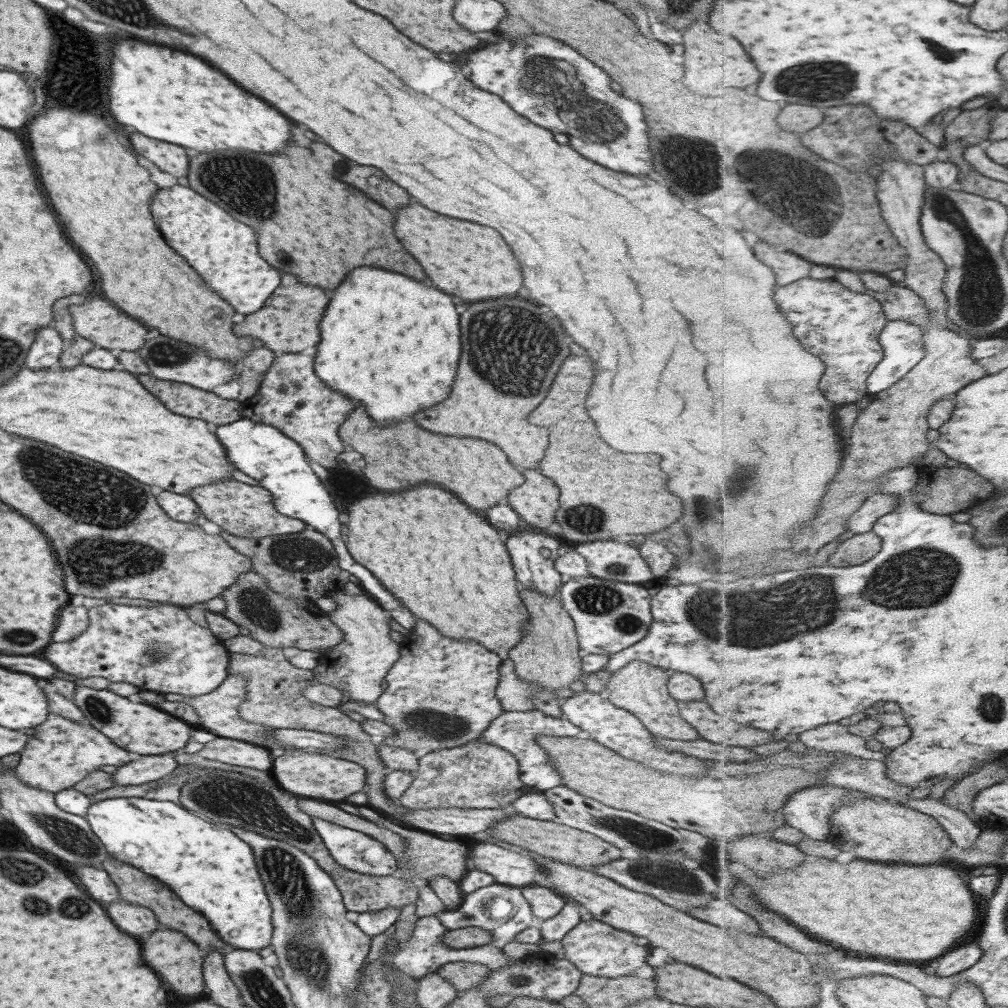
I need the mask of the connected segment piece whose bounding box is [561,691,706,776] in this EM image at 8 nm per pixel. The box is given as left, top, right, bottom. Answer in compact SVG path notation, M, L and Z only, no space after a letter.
M582 691L563 700L561 704L563 716L572 724L583 731L583 735L593 739L604 747L615 750L620 756L634 759L645 766L670 772L670 774L682 774L682 776L704 776L706 774L705 759L692 758L683 752L669 751L664 746L654 746L654 735L639 721L637 716L614 706L609 702L605 694Z

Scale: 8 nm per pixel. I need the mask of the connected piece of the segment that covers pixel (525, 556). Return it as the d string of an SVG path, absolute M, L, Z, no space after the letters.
M530 529L528 531L519 531L510 533L506 546L512 561L517 582L521 582L523 586L537 590L546 596L558 595L561 573L555 569L556 559L561 552L558 552L560 540L556 536L547 535L546 533Z

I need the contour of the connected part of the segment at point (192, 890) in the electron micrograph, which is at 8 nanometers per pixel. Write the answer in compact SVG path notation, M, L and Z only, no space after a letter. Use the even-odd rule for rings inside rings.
M145 797L108 798L92 802L85 819L94 834L104 843L110 856L122 862L128 862L142 872L158 878L170 890L174 890L190 908L198 910L218 936L228 942L233 949L260 951L271 944L272 906L264 892L264 884L256 870L252 848L242 842L230 830L222 830L216 824L204 822L192 812L174 804L172 801L158 801Z

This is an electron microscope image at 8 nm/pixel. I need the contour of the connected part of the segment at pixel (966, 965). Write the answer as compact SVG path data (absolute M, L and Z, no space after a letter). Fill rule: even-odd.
M972 942L956 952L950 952L950 956L944 956L940 966L937 967L937 975L941 977L953 977L958 973L970 970L973 966L982 962L985 950L981 942Z

